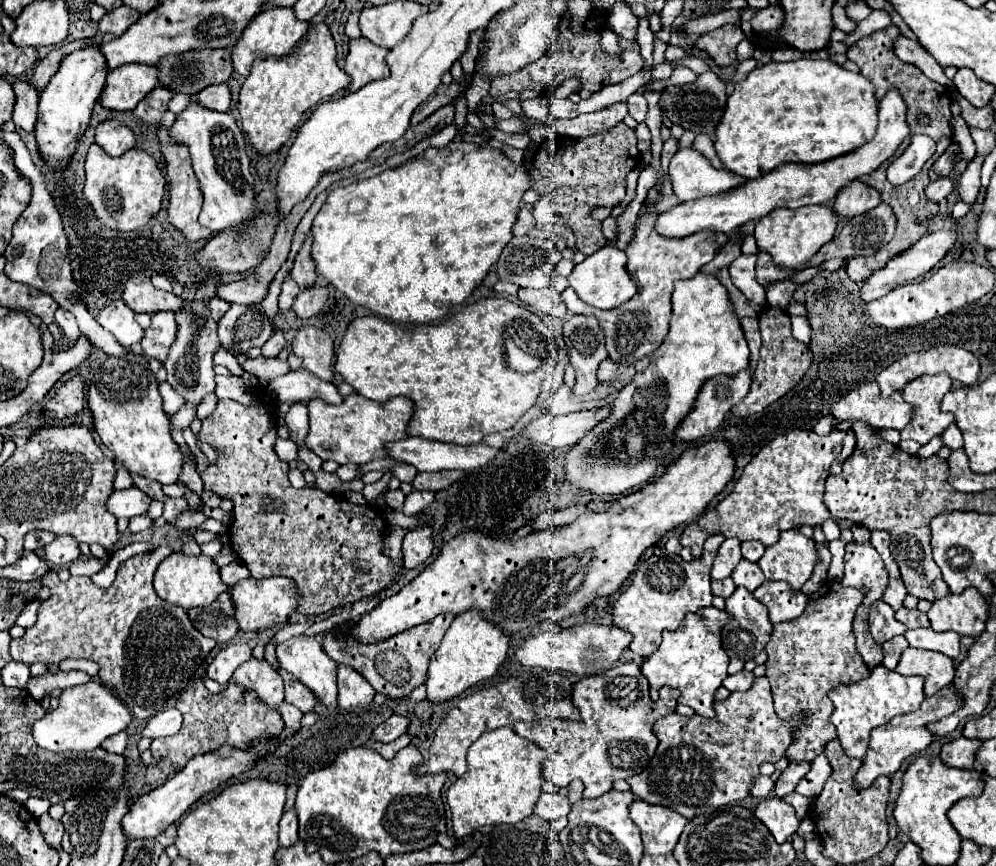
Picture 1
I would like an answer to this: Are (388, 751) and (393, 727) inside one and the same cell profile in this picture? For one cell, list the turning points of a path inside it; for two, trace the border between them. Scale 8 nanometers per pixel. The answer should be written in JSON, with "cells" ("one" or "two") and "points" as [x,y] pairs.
{"cells":"two","points":[[371,739],[373,739],[373,741],[388,743],[393,742],[394,740],[396,740],[396,738],[402,736],[402,734],[407,733]]}

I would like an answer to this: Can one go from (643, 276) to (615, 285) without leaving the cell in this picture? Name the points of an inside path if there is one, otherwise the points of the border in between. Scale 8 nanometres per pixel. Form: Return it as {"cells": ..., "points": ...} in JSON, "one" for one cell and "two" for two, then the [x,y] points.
{"cells":"two","points":[[570,287],[574,288],[580,300],[597,309],[611,310],[631,300],[636,295],[637,286],[628,274],[625,251]]}

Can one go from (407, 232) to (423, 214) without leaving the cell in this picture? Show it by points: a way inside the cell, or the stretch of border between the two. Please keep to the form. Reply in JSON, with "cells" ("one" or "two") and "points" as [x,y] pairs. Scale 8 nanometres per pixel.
{"cells":"one","points":[[413,220]]}

